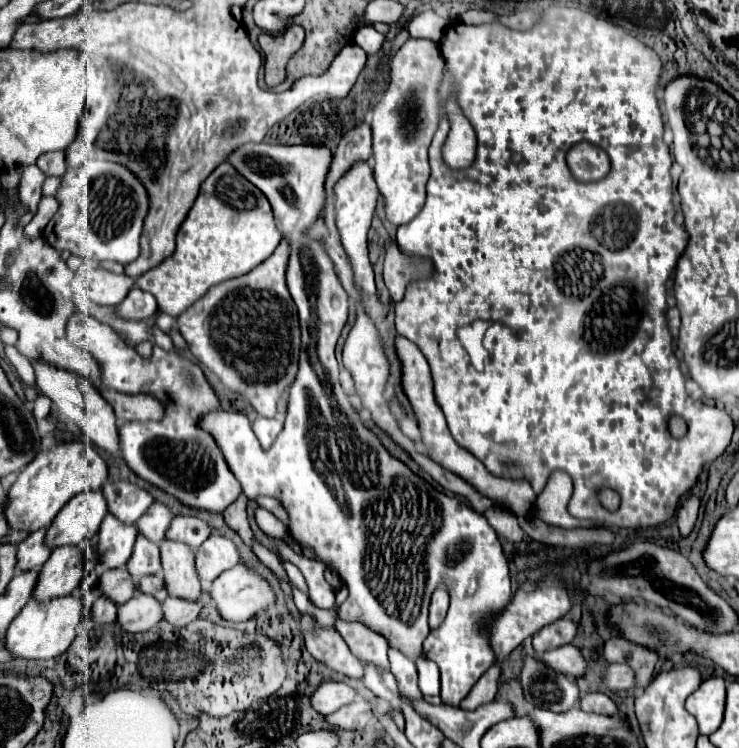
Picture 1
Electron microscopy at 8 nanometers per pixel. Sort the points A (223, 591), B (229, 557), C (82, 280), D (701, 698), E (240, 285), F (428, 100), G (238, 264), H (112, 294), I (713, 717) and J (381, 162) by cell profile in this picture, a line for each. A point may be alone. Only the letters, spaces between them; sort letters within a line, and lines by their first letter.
A
B
C H
D I
E
F J
G

